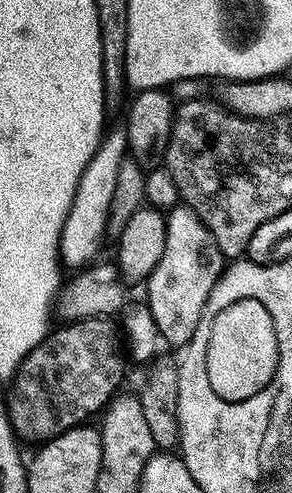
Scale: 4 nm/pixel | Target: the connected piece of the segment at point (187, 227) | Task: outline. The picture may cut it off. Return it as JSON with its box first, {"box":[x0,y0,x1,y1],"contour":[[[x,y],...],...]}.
{"box":[145,206,225,349],"contour":[[[176,206],[166,217],[165,254],[161,254],[161,262],[157,262],[145,281],[145,303],[152,312],[162,343],[182,349],[193,338],[197,322],[201,322],[205,302],[223,273],[225,257],[192,208]]]}

